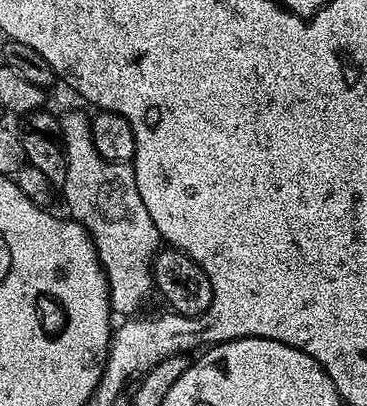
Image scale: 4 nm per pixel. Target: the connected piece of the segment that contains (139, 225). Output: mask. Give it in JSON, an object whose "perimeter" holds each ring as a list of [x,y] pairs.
{"perimeter":[[[76,110],[66,111],[64,119],[60,122],[60,134],[66,156],[66,180],[62,193],[64,193],[64,202],[68,205],[67,213],[92,237],[104,275],[108,277],[108,302],[112,306],[113,315],[135,315],[136,309],[147,300],[148,293],[153,293],[152,264],[162,246],[158,228],[154,228],[154,220],[150,220],[150,212],[146,212],[146,204],[142,204],[142,196],[138,196],[136,173],[132,171],[129,163],[108,162],[98,153],[92,139],[89,115],[79,114]]]}

